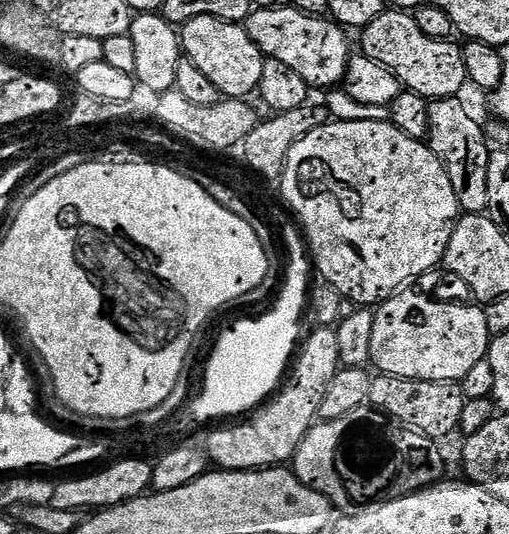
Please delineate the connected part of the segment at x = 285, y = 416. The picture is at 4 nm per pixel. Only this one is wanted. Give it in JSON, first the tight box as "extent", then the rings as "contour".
{"extent":[204,327,340,473],"contour":[[[318,327],[315,330],[307,341],[305,338],[301,342],[301,352],[297,354],[281,388],[253,410],[252,415],[237,423],[223,424],[226,425],[223,429],[216,430],[207,439],[204,452],[213,464],[214,461],[218,464],[215,466],[219,470],[253,473],[293,462],[300,443],[304,443],[308,431],[319,420],[318,412],[320,403],[324,403],[324,391],[328,391],[340,368],[340,343],[337,332],[330,327]]]}

